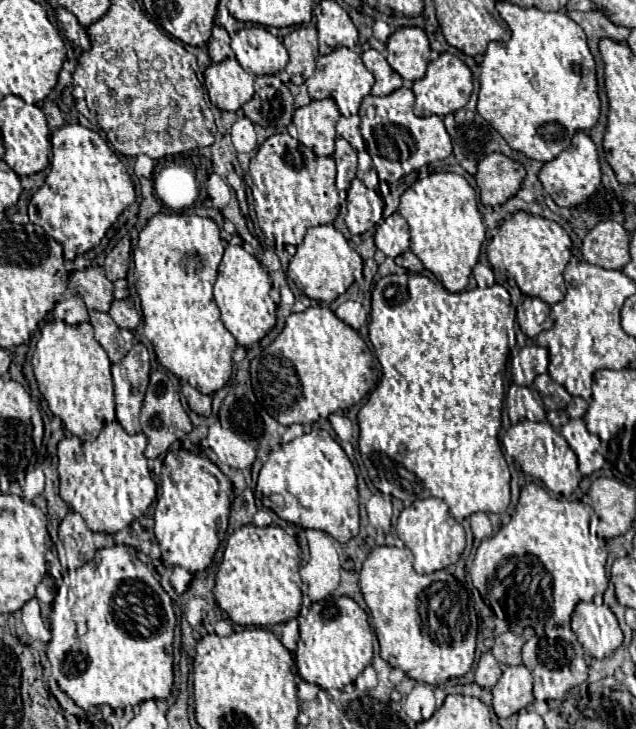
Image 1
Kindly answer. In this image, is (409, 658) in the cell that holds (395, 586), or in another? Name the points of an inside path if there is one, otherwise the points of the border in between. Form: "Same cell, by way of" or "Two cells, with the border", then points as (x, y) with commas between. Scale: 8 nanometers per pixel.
Same cell, by way of (395, 623)

